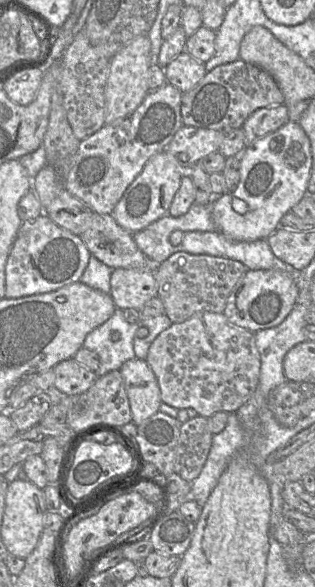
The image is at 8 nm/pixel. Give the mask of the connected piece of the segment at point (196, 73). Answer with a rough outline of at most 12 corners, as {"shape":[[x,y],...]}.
{"shape":[[186,50],[165,67],[167,83],[194,89],[205,63]]}

